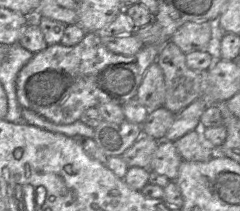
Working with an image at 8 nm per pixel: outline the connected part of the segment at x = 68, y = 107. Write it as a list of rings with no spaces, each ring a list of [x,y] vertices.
[[[87,32],[81,42],[74,46],[64,46],[61,43],[49,45],[44,50],[34,54],[32,59],[20,70],[16,80],[17,99],[22,108],[29,109],[49,121],[67,125],[78,121],[82,113],[91,107],[102,103],[114,103],[123,106],[135,98],[138,88],[148,67],[156,62],[161,45],[144,45],[136,54],[125,56],[107,49],[96,32]]]

